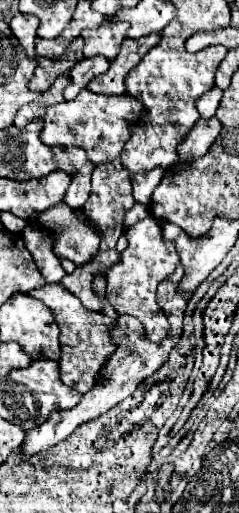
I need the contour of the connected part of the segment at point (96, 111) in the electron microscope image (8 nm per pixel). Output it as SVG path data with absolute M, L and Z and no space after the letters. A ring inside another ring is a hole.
M66 75L57 77L50 86L50 92L43 94L43 101L46 105L52 105L46 109L44 115L44 129L42 129L42 143L56 147L56 145L74 145L88 153L88 159L92 159L94 165L114 161L124 143L130 137L130 127L138 123L146 115L146 107L134 99L132 95L102 95L92 93L88 89L80 91L80 95L74 101L64 101L64 89L70 84L70 78ZM52 87L54 90L51 94ZM63 90L63 92L59 92Z

